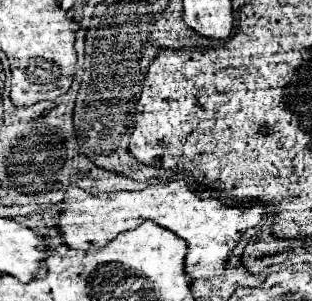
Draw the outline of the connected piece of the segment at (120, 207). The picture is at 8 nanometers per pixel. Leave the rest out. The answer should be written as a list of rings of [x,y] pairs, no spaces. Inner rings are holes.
[[[183,180],[147,186],[139,192],[109,192],[99,196],[71,184],[65,190],[65,200],[59,206],[61,212],[57,216],[55,228],[61,232],[63,242],[73,250],[85,250],[89,242],[93,242],[95,246],[103,246],[111,242],[119,232],[137,228],[145,218],[153,220],[163,228],[169,228],[187,242],[185,274],[191,280],[217,276],[219,272],[223,272],[225,260],[229,258],[243,232],[251,226],[257,226],[261,216],[265,214],[265,208],[261,206],[229,208],[213,198],[201,200],[187,188]]]

